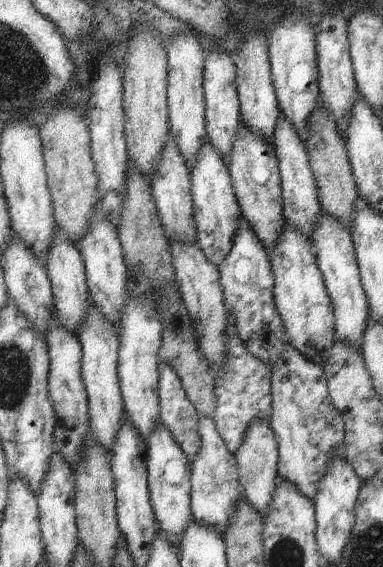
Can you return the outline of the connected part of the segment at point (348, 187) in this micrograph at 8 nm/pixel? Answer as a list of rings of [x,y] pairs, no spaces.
[[[319,103],[311,111],[311,115],[307,117],[307,126],[303,131],[299,131],[298,135],[304,145],[309,168],[315,179],[320,209],[323,209],[329,217],[337,219],[341,225],[345,225],[345,228],[348,229],[351,217],[353,217],[353,201],[355,201],[357,193],[346,153],[345,141],[337,131],[333,115],[329,115],[329,111]]]

